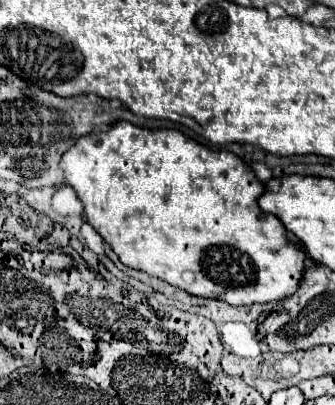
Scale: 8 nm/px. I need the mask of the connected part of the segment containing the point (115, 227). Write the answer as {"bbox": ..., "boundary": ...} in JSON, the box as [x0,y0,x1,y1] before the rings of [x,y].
{"bbox":[59,121,305,305],"boundary":[[[115,121],[107,131],[97,131],[89,133],[77,139],[77,143],[65,151],[65,155],[59,161],[59,167],[63,171],[63,177],[67,185],[71,185],[83,203],[83,213],[89,225],[105,239],[105,243],[117,253],[119,261],[127,267],[145,271],[147,275],[159,277],[191,295],[201,295],[201,297],[213,297],[227,301],[231,305],[251,305],[251,303],[265,303],[265,301],[279,301],[295,293],[299,285],[299,277],[303,273],[303,259],[305,251],[301,249],[301,243],[287,233],[287,229],[281,225],[281,221],[275,215],[265,215],[257,207],[257,197],[263,193],[263,183],[255,177],[249,165],[245,165],[237,155],[229,151],[213,151],[189,137],[185,137],[177,129],[145,129],[131,125],[129,121]]]}

